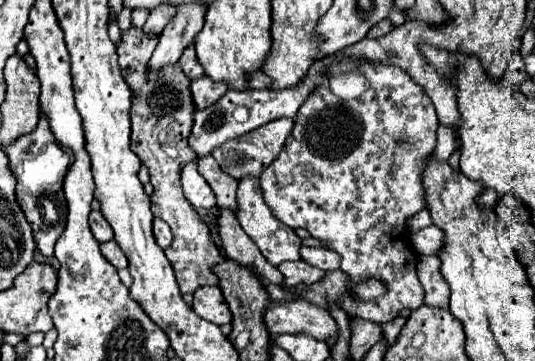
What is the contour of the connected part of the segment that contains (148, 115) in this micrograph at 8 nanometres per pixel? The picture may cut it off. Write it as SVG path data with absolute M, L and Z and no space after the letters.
M130 27L122 31L122 39L116 43L120 57L120 71L124 81L132 89L132 151L140 157L140 161L148 167L150 183L154 185L154 193L150 195L150 209L154 217L166 221L174 233L172 245L166 249L166 257L172 263L176 283L182 293L192 293L204 285L218 285L218 277L212 273L212 267L220 263L224 257L220 249L212 243L208 225L198 217L194 207L186 203L180 185L182 167L196 159L196 153L188 145L188 135L194 123L194 99L190 91L190 79L182 71L180 63L170 63L160 71L150 71L148 61L156 47L156 37L144 35L142 29Z

